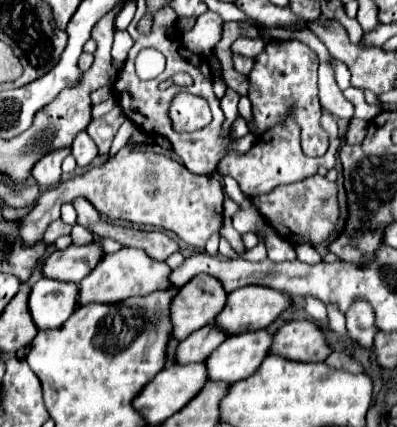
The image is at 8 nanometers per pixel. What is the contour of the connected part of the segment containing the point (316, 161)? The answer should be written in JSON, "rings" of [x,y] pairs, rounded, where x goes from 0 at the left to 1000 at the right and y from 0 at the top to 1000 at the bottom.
{"rings":[[[811,265],[811,283],[806,283],[811,302],[826,311],[831,321],[831,344],[811,368],[776,368],[766,363],[761,344],[756,344],[756,297],[736,283],[736,274],[720,274],[705,293],[665,307],[640,344],[625,358],[579,358],[564,377],[559,391],[549,391],[549,410],[554,415],[589,415],[610,443],[610,452],[620,461],[640,461],[640,457],[665,457],[675,447],[685,447],[700,433],[720,433],[720,429],[746,429],[761,424],[766,415],[781,415],[796,405],[796,396],[806,386],[816,386],[821,396],[836,396],[846,382],[846,358],[856,344],[856,321],[851,321],[851,293],[846,279],[831,265]]]}

